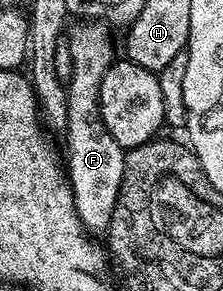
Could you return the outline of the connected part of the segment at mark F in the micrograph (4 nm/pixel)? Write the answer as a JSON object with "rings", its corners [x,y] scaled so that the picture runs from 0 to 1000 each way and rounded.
{"rings":[[[417,65],[345,79],[323,100],[327,89],[305,103],[300,151],[327,241],[300,285],[300,436],[283,447],[291,498],[309,509],[300,605],[309,632],[327,639],[345,735],[386,790],[466,804],[516,725],[565,533],[565,515],[543,512],[516,478],[498,478],[498,450],[480,450],[444,368],[444,299],[462,258],[480,258],[516,206],[507,141],[489,131],[493,103]]]}

